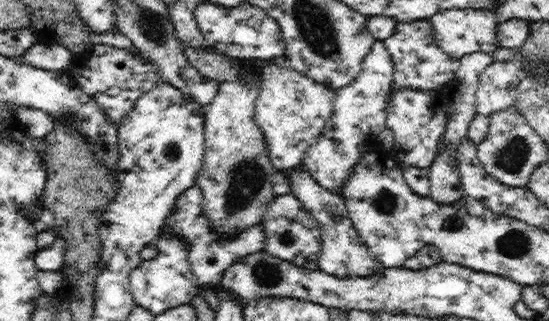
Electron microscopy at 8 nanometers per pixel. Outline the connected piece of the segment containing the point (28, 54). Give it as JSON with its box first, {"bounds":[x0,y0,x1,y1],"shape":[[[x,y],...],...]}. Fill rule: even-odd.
{"bounds":[19,43,74,71],"shape":[[[58,43],[51,45],[34,44],[19,56],[34,68],[52,71],[68,71],[72,67],[72,59],[74,58],[68,49],[58,45]]]}

